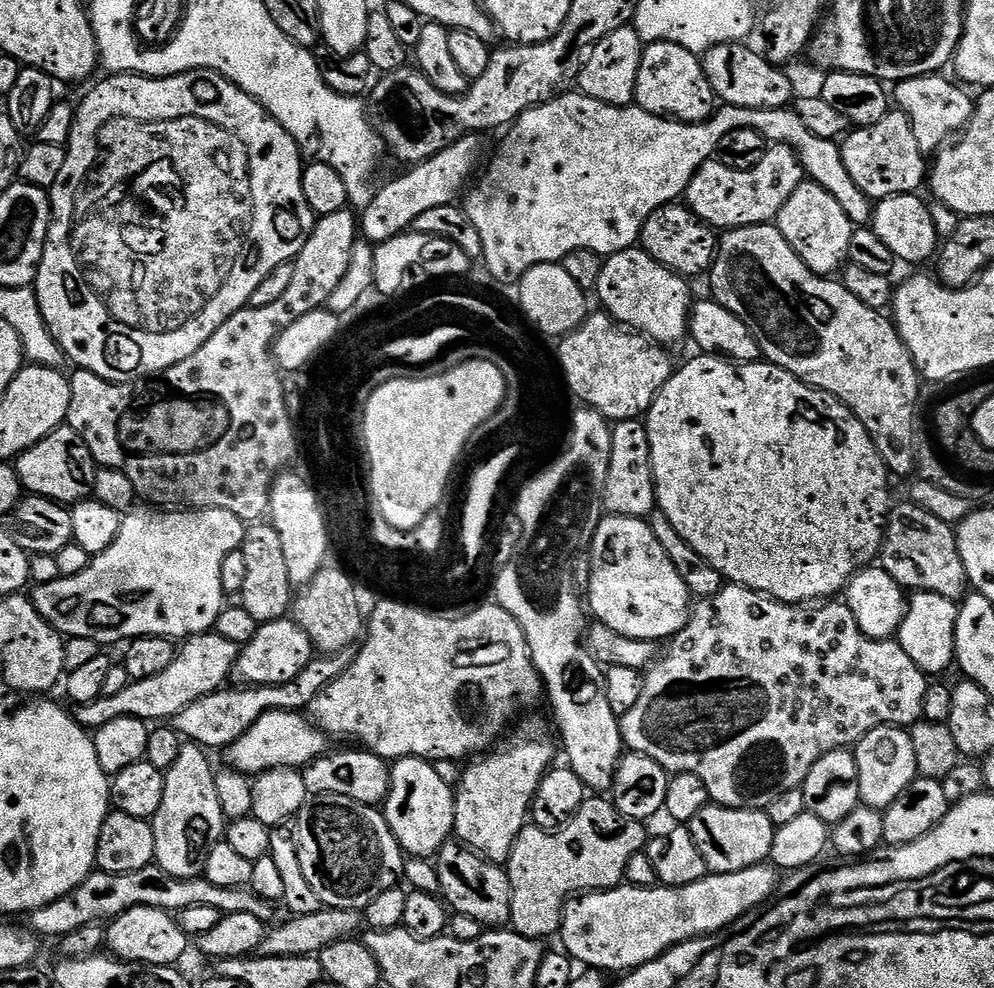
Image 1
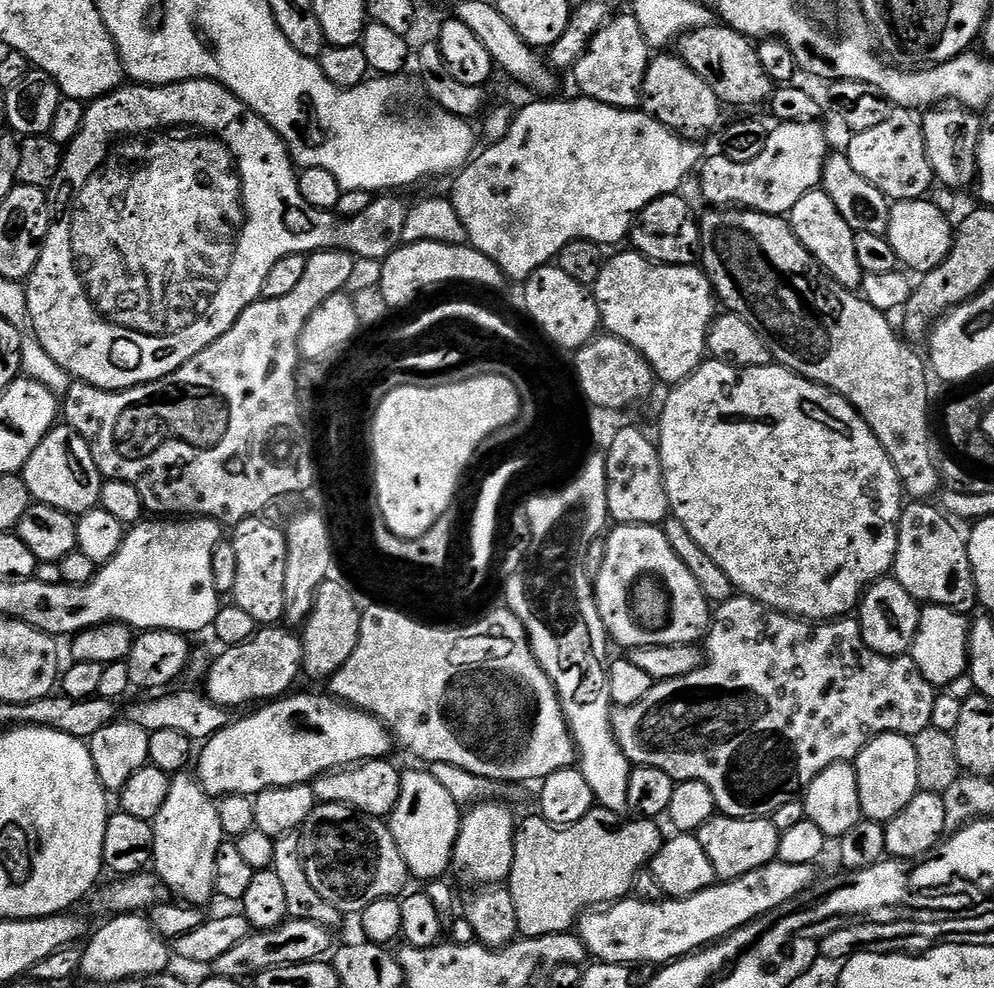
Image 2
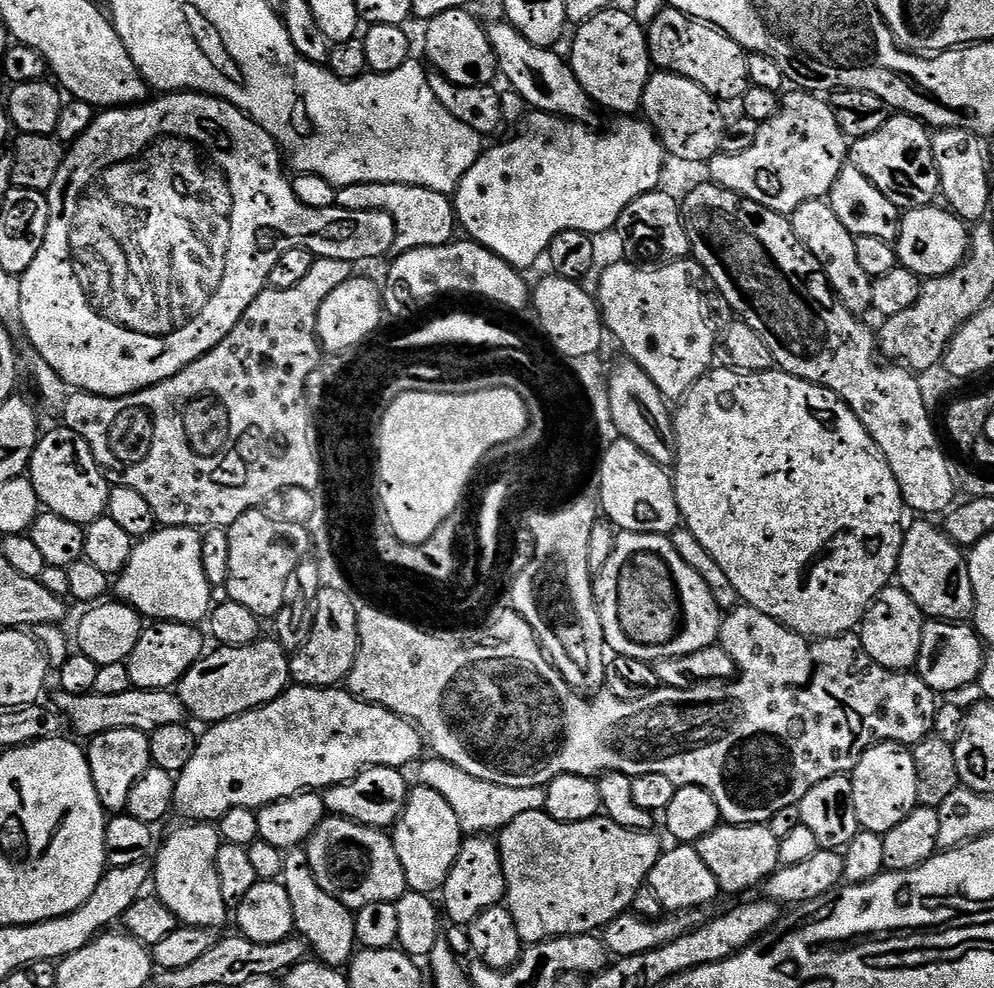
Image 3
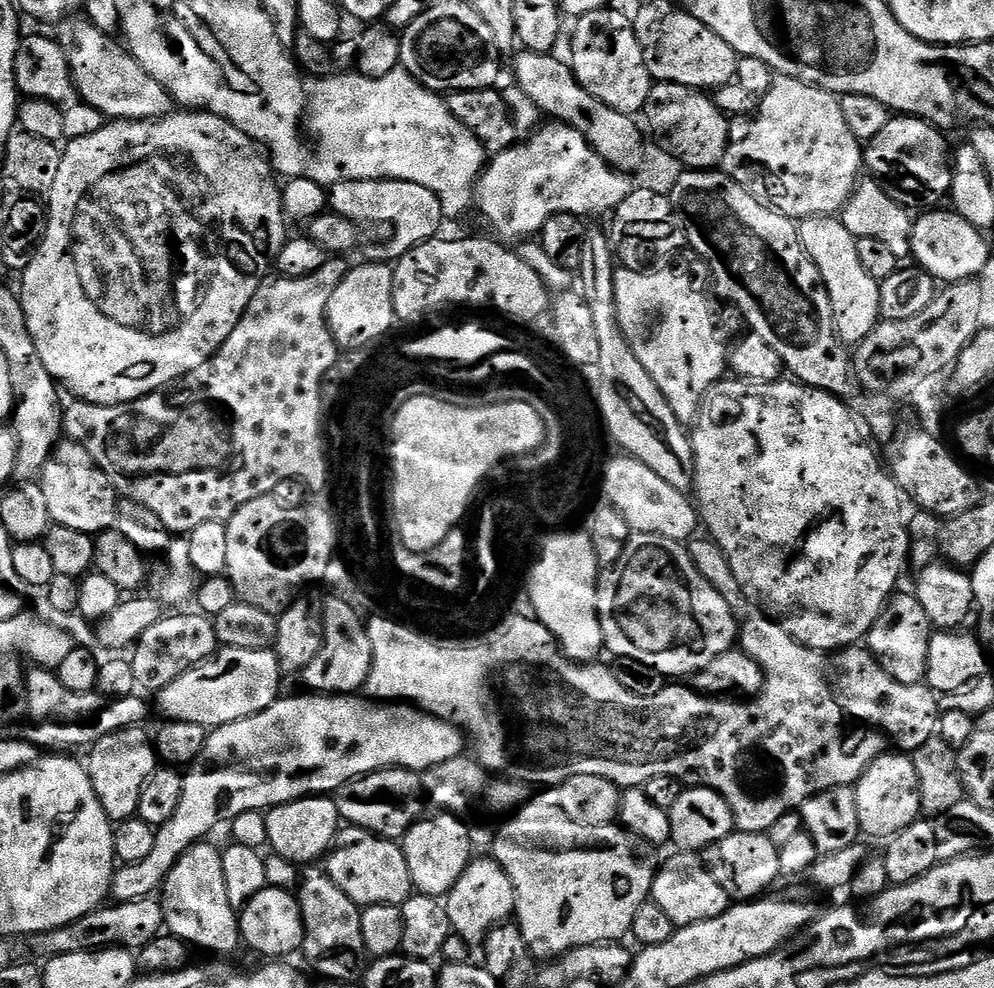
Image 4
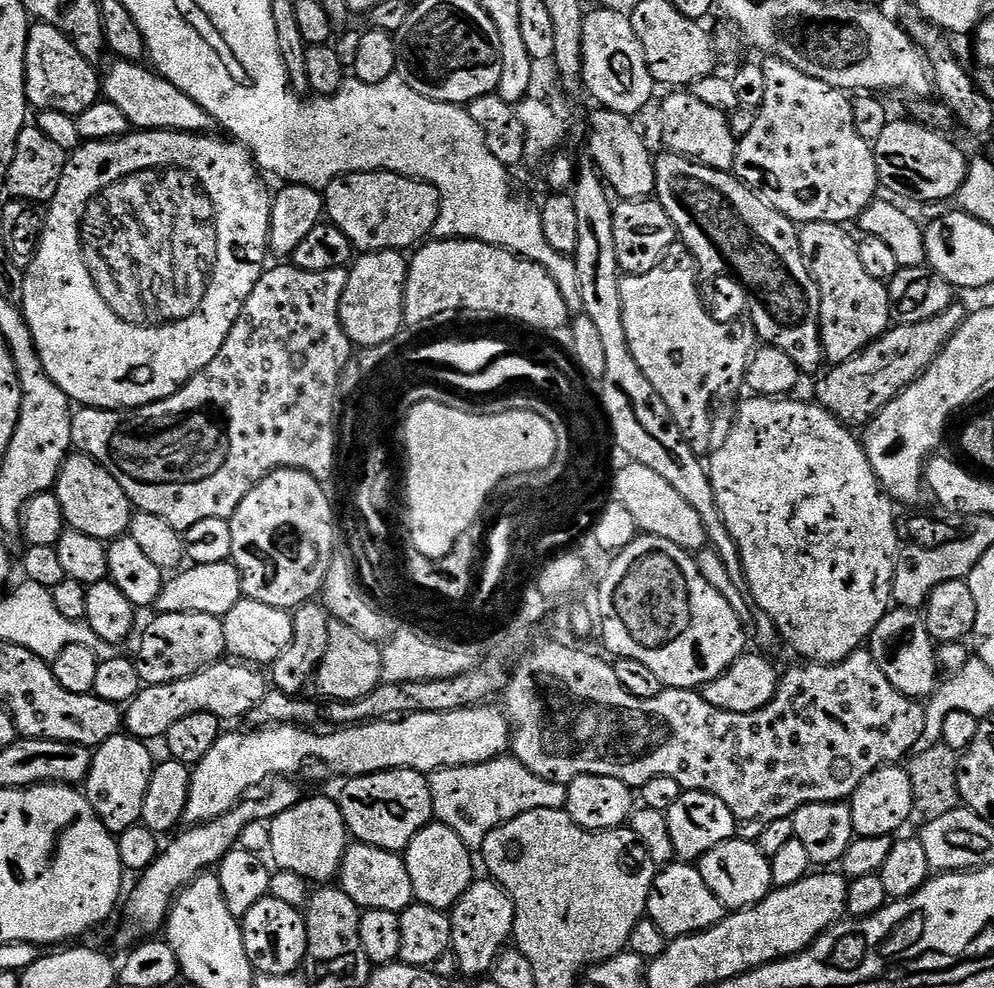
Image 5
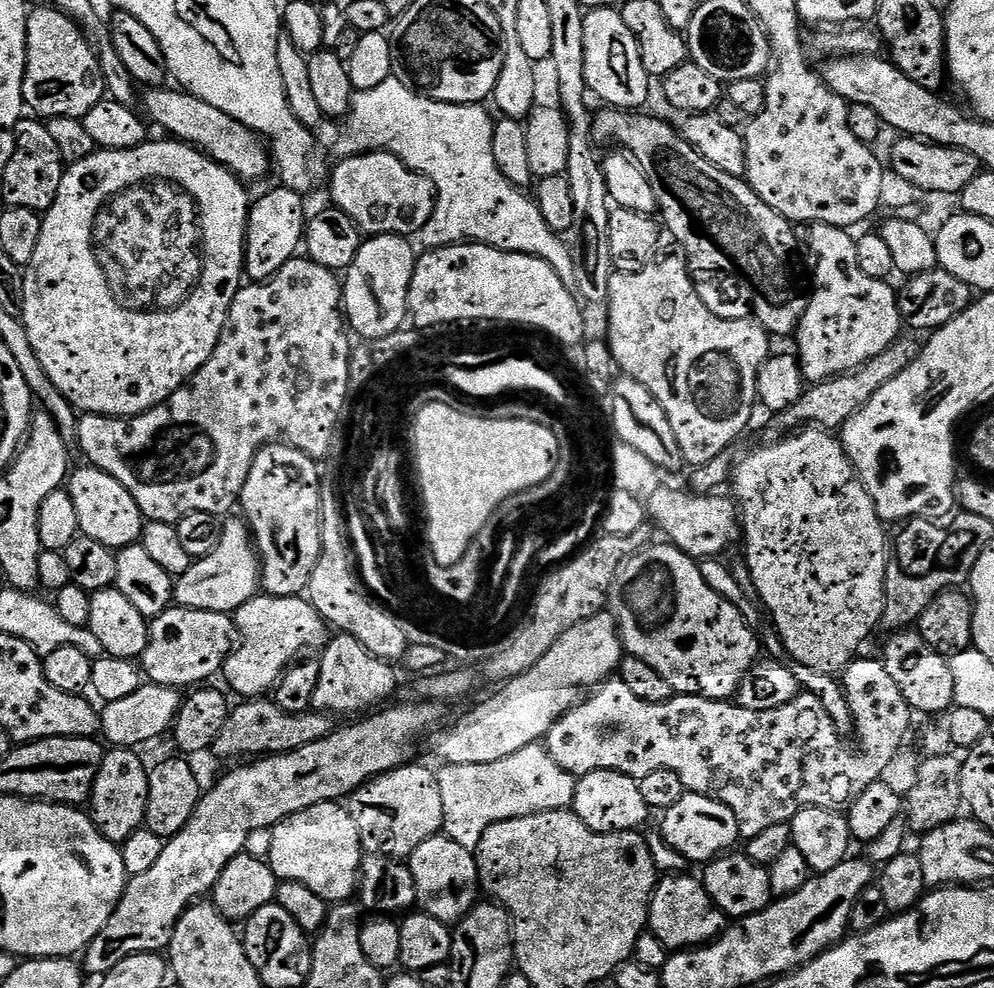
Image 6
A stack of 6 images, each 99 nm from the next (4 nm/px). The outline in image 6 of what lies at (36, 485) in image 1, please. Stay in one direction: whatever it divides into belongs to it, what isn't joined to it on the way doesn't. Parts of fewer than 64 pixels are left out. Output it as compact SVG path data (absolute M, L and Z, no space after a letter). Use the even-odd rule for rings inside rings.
M83 467L77 472L75 469L66 481L66 490L70 498L74 498L74 510L78 513L81 533L113 550L137 543L144 532L146 521L144 515L140 513L138 502L134 502L130 490L126 490L126 486L118 482L118 478L106 474L100 468Z

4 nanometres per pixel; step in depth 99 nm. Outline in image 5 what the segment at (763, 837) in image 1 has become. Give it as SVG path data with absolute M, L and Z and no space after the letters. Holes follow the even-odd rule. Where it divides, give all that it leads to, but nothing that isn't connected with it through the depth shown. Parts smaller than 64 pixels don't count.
M733 838L722 842L700 857L698 867L706 886L714 890L714 896L728 912L741 912L762 902L774 891L771 859L756 840Z

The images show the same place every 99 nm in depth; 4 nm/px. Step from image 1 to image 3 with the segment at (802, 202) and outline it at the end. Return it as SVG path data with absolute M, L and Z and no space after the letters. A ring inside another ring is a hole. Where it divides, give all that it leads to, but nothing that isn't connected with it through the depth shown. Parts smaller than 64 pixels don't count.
M811 200L798 206L798 210L791 213L790 219L794 234L798 234L805 248L814 254L814 258L818 258L840 303L857 314L864 314L864 311L867 313L872 307L873 277L862 270L854 251L856 237L850 234L850 230L846 230L846 226L842 226L842 222L838 222L838 214L834 214L832 205L824 200Z

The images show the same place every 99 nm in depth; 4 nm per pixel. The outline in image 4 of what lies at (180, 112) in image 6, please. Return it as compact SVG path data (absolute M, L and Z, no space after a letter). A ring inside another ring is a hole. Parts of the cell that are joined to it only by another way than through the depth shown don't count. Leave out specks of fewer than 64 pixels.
M65 18L59 21L58 39L68 54L75 91L85 104L102 110L112 120L157 120L174 110L172 96L154 82L143 66L119 39L102 34L87 18Z

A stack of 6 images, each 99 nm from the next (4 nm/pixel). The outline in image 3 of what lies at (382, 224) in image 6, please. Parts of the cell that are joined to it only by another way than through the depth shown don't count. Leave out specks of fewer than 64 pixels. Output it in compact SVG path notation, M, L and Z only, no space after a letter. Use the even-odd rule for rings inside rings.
M374 182L373 184L346 186L337 191L335 207L363 212L378 210L390 214L390 218L394 218L396 223L396 237L392 247L392 252L396 254L409 252L415 248L433 248L453 243L457 235L455 232L458 232L453 201L445 193L413 184Z

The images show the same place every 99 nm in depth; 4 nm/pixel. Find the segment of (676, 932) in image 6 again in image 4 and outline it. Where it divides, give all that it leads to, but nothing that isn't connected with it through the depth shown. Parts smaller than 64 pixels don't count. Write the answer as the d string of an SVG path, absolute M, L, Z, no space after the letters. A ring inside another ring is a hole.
M677 851L668 861L659 865L651 899L658 905L670 922L674 922L677 928L685 928L694 922L706 922L710 918L718 918L730 907L730 901L726 890L718 886L718 882L706 870L703 859L695 852Z

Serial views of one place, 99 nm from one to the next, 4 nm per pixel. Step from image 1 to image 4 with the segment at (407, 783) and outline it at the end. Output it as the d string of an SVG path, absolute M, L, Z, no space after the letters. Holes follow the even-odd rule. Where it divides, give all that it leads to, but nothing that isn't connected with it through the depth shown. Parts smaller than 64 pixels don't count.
M436 810L433 813L433 816L425 815L413 824L412 829L402 837L402 847L410 866L413 889L421 896L443 898L454 886L454 882L462 878L462 870L466 870L468 865L470 828L465 821L448 812Z

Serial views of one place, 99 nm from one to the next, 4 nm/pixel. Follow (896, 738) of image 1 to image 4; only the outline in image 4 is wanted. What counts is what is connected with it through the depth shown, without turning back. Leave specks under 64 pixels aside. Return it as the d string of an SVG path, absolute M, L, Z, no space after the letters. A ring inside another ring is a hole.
M892 750L880 756L864 771L854 787L858 802L858 822L865 837L891 838L906 830L906 826L921 819L918 774L914 771L911 755Z

